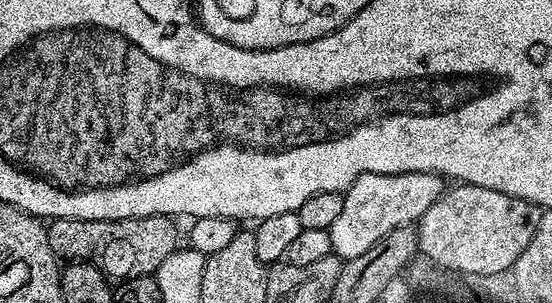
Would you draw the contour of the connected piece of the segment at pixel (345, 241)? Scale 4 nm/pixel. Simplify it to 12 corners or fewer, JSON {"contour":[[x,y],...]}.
{"contour":[[364,173],[343,192],[332,254],[362,257],[446,190],[431,173]]}

